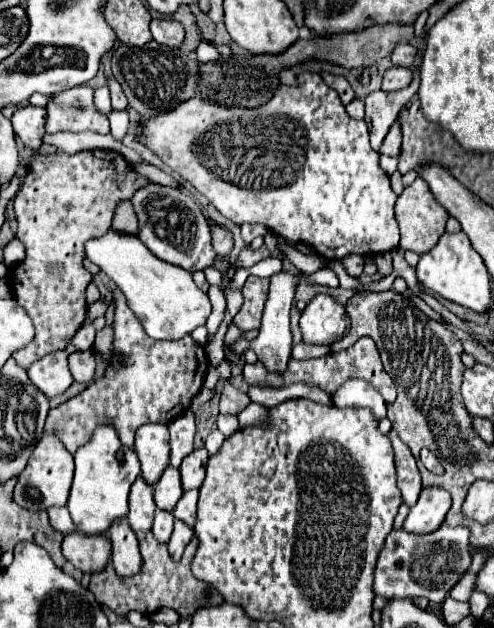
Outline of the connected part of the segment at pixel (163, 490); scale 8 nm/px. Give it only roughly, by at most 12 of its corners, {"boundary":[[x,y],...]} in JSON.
{"boundary":[[167,467],[155,485],[157,509],[173,511],[181,495],[179,471]]}

